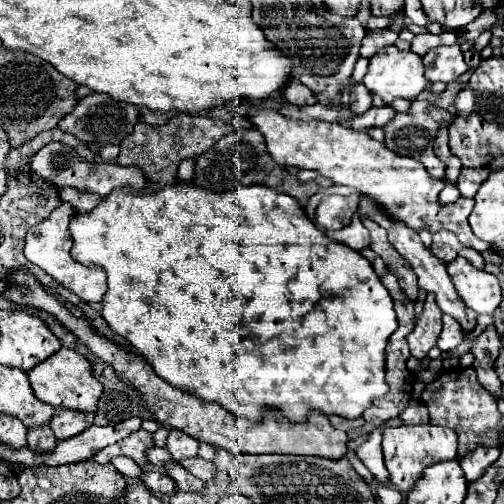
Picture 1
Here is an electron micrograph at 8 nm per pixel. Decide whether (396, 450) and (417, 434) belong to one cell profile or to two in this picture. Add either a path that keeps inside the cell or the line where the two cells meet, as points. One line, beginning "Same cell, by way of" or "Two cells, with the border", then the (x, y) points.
Same cell, by way of (406, 444)

